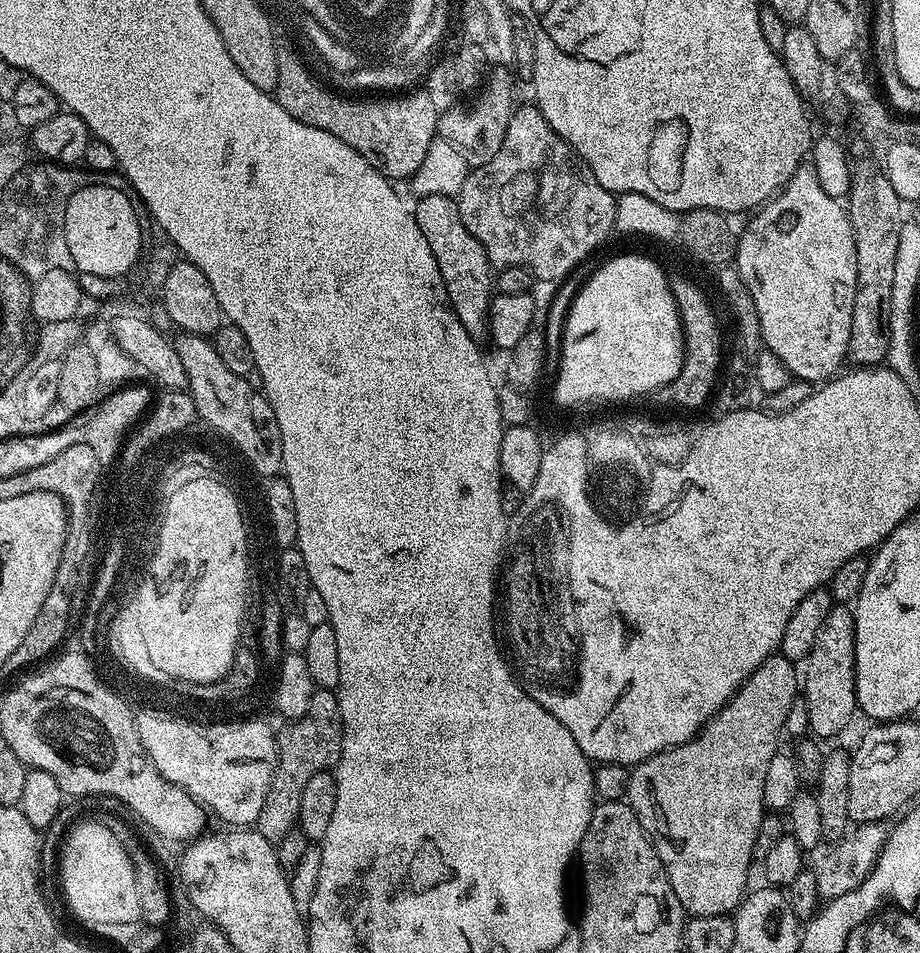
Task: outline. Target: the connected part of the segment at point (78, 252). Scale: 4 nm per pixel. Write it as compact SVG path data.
M85 186L84 192L68 204L66 213L66 246L70 246L74 263L80 268L88 268L88 272L100 272L100 276L116 276L122 274L127 277L130 269L137 267L136 260L136 220L132 220L132 209L128 201L119 192L104 186Z

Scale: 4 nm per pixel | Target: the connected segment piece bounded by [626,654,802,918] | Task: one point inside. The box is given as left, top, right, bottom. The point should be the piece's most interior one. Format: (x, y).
(700, 803)

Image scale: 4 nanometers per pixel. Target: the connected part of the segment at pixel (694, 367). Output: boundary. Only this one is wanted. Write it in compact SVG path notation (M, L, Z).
M672 276L670 280L672 286L672 293L674 294L674 302L678 306L678 314L680 315L680 325L682 326L682 330L684 331L684 361L682 362L682 366L680 367L680 372L676 375L675 378L672 379L671 384L667 385L666 393L668 392L668 400L672 404L677 404L680 408L704 408L705 405L709 403L709 399L711 397L711 388L709 384L712 383L712 375L715 375L716 370L716 360L717 360L717 338L716 338L716 328L712 321L711 312L708 312L708 307L704 304L704 299L700 296L700 287L699 283L694 282L692 280L687 280L684 276Z

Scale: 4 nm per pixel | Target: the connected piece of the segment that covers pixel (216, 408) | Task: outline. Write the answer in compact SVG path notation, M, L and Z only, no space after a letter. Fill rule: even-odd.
M185 332L175 337L174 343L178 358L182 358L182 367L186 369L186 391L193 398L197 417L201 421L204 419L213 433L236 440L261 470L281 460L282 438L278 418L274 418L274 410L263 391L249 377L239 376L228 369L226 362L218 358L216 345L209 337Z

